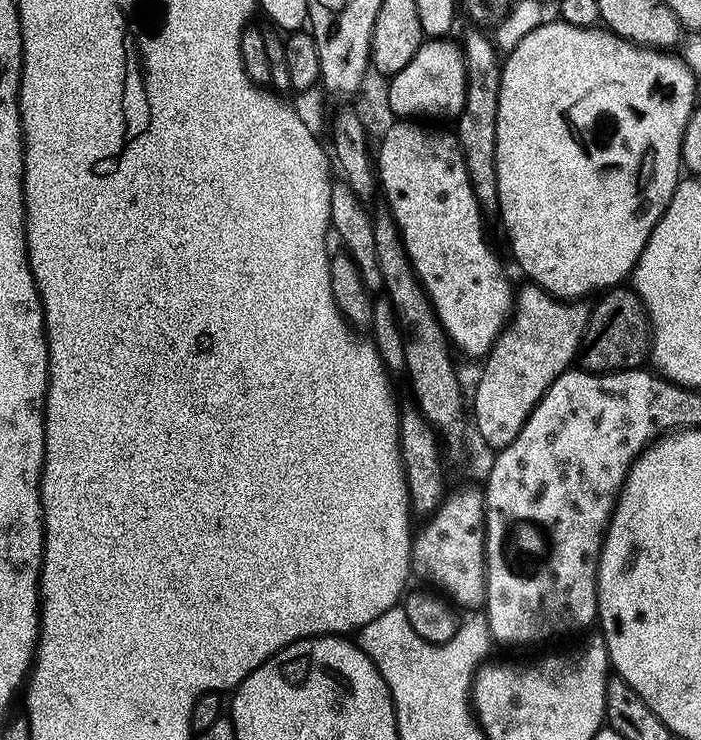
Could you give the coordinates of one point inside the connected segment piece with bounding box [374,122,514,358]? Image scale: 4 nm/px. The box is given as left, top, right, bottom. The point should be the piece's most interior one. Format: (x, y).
(421, 172)

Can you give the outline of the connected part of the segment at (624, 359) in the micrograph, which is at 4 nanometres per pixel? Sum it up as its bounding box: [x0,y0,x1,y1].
[578,286,650,372]

